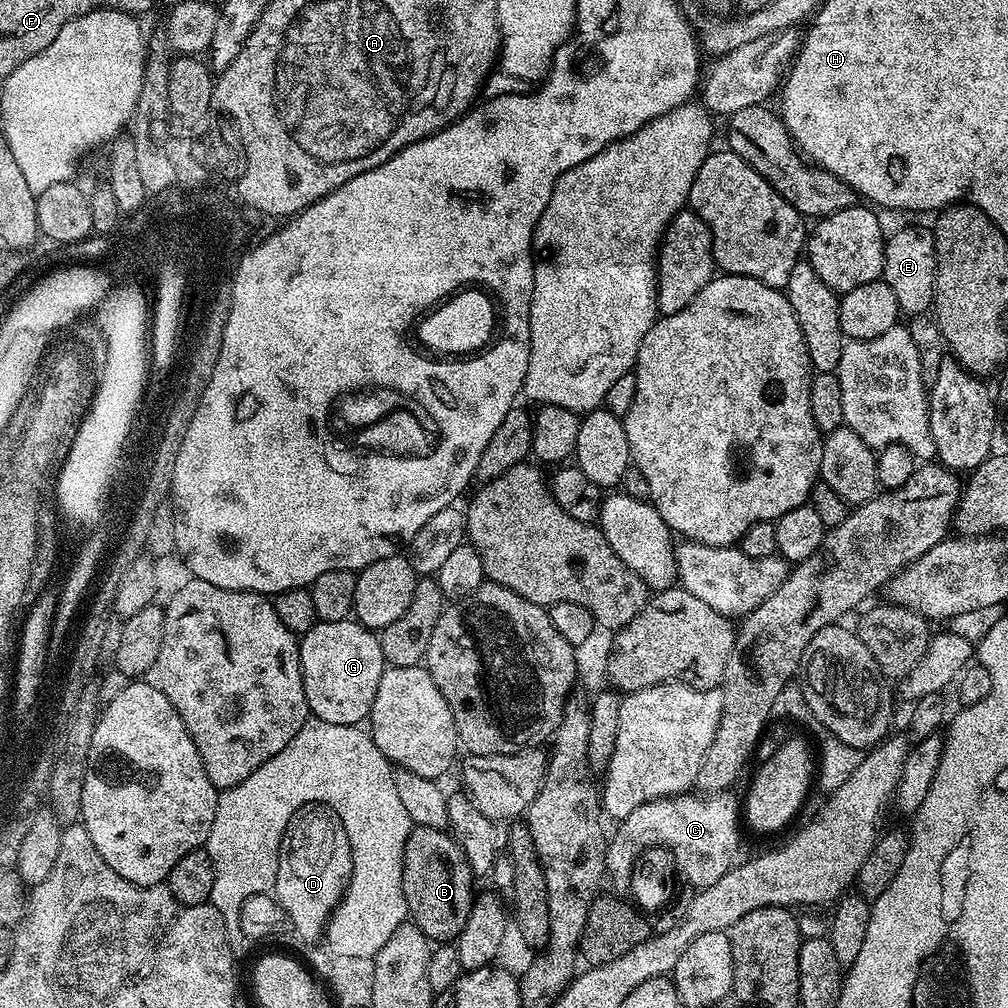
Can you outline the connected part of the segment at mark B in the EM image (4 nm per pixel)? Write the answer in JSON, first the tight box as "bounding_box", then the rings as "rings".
{"bounding_box":[402,827,474,942],"rings":[[[413,827],[412,832],[406,838],[406,846],[404,847],[402,890],[406,898],[411,923],[421,928],[429,941],[452,942],[459,936],[460,931],[466,926],[466,918],[472,909],[474,899],[472,883],[474,883],[474,877],[470,866],[460,847],[445,829]]]}

